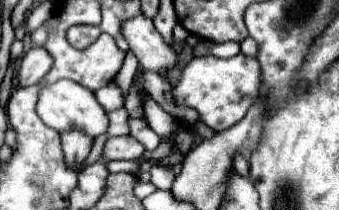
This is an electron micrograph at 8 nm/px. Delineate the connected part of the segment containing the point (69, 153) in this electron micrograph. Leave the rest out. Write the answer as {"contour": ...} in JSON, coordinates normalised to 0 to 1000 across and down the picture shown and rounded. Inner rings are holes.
{"contour":[[[212,619],[212,629],[189,629],[183,638],[183,714],[189,714],[189,771],[218,800],[218,810],[242,810],[254,790],[254,752],[271,714],[271,657]]]}

